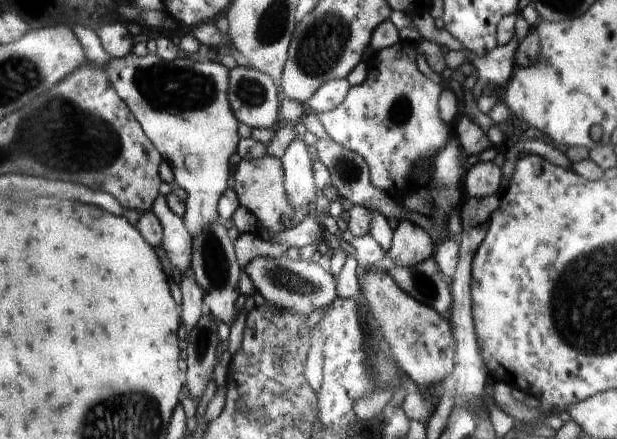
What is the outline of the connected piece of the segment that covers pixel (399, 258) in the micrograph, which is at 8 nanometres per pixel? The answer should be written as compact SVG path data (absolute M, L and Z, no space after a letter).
M400 220L394 234L394 246L388 254L394 264L418 266L436 256L436 242L418 224L410 220Z

